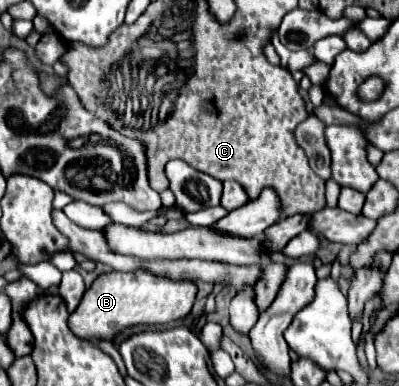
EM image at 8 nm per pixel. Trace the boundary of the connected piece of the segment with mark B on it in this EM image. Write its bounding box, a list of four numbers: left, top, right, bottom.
[70,270,198,340]

